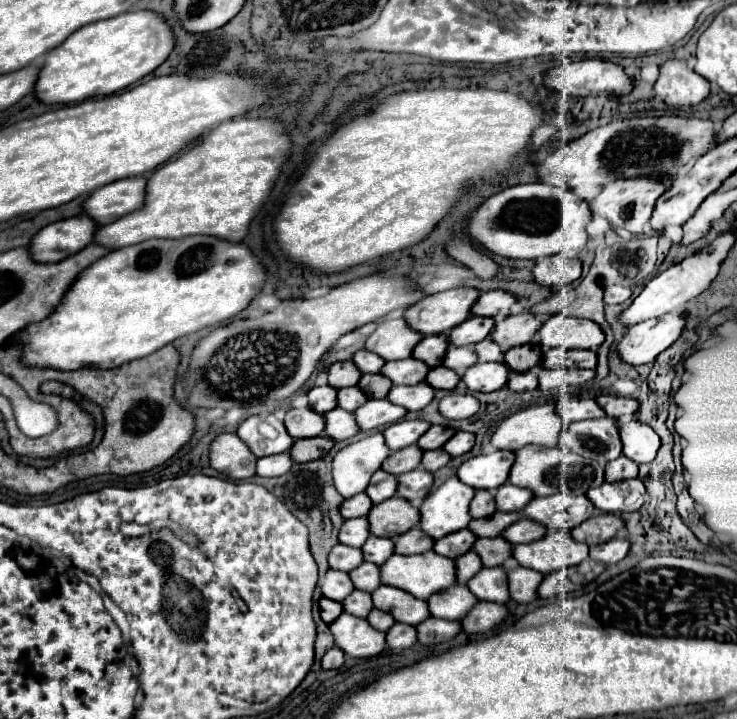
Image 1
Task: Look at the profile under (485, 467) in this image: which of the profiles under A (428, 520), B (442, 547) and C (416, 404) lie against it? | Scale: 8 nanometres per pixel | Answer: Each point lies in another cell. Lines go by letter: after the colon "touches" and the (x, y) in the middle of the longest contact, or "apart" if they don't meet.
A: touches (465, 483)
B: apart
C: apart

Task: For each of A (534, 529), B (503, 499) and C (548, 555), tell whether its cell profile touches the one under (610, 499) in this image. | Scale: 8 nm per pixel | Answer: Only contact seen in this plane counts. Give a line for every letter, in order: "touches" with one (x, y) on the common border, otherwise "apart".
A: apart
B: apart
C: apart

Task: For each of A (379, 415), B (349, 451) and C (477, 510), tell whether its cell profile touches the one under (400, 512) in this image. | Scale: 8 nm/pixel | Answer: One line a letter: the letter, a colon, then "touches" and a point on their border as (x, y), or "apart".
A: apart
B: apart
C: apart

